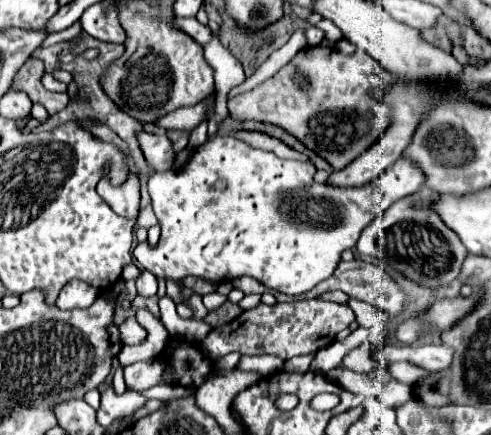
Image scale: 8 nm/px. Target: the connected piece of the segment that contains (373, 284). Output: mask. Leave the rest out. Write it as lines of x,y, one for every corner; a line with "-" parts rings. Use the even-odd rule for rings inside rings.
354,259
354,261
348,261
348,263
342,263
336,267
336,271
332,273
332,277
328,277
326,281
322,281
320,285
316,285
312,291
304,293
300,299
312,299
312,297
318,297
320,293
324,291
334,291
334,289
340,289
344,291
348,297
354,297
354,299
360,299
360,301
366,301
370,305
376,305
378,309
382,309
384,313
388,315
396,315
396,317
402,317
404,309
402,309
402,301
404,301
404,293
400,291
400,287
386,275
382,273
378,267
374,265
368,265
360,259

